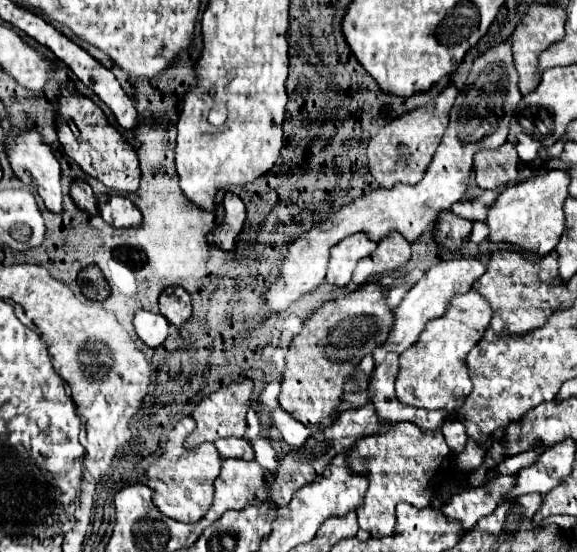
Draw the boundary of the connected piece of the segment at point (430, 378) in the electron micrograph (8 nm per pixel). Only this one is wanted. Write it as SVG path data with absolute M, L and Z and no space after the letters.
M469 291L465 295L453 295L447 313L425 325L419 341L399 355L399 373L395 379L395 397L413 407L421 409L443 409L455 415L463 401L471 395L471 379L467 375L465 357L479 343L483 331L491 321L489 303L477 293Z

